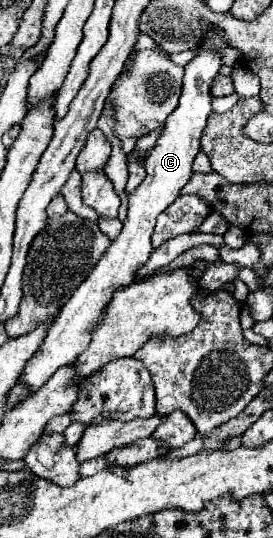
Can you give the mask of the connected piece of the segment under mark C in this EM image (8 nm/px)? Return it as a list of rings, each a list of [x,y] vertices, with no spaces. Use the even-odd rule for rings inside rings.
[[[202,21],[204,39],[196,47],[196,57],[184,67],[184,79],[182,79],[182,95],[178,107],[168,115],[168,121],[164,125],[162,137],[156,141],[156,147],[150,151],[146,159],[146,179],[140,183],[140,187],[130,193],[128,201],[128,217],[124,221],[122,233],[112,239],[112,245],[104,253],[104,257],[98,261],[96,269],[86,277],[86,281],[74,291],[68,305],[60,309],[60,313],[54,317],[52,325],[46,331],[46,337],[40,345],[40,349],[30,357],[28,365],[24,365],[24,371],[18,377],[18,383],[22,383],[28,389],[28,397],[56,373],[62,365],[74,363],[76,357],[88,347],[88,339],[92,339],[92,331],[100,321],[104,319],[108,301],[112,295],[134,281],[136,269],[148,261],[148,255],[152,251],[150,235],[154,231],[156,217],[180,195],[180,189],[188,183],[192,175],[192,161],[194,155],[200,151],[200,135],[206,125],[208,115],[212,113],[212,81],[220,73],[222,67],[222,51],[228,49],[228,39],[216,25],[210,21]]]

